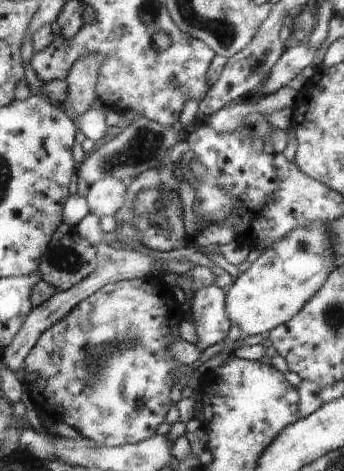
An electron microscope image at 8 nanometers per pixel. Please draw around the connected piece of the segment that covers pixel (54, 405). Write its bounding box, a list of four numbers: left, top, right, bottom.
[24,274,184,446]

